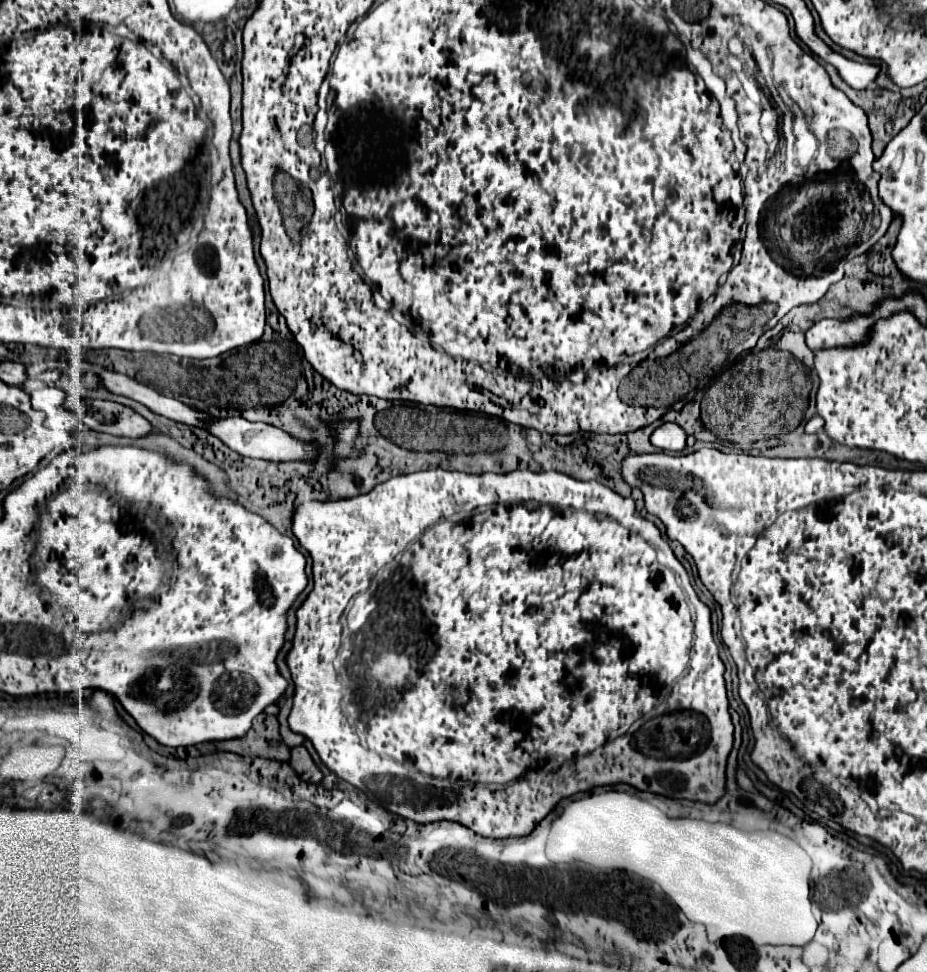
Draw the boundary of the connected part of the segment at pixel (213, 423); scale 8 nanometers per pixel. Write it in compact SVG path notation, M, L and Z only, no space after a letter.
M208 417L204 419L204 429L210 431L214 437L218 437L222 443L226 443L230 449L244 457L254 457L254 459L266 459L266 461L308 461L316 455L314 447L302 441L296 441L294 437L286 435L282 429L268 425L268 423L252 423L242 417Z

